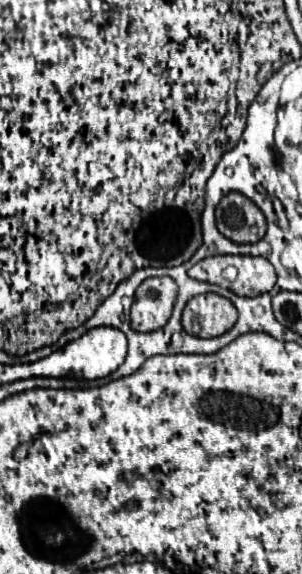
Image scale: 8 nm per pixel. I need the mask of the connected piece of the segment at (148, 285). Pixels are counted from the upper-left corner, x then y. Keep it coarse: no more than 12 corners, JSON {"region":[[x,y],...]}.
{"region":[[147,278],[135,292],[131,328],[153,332],[171,316],[177,284]]}

